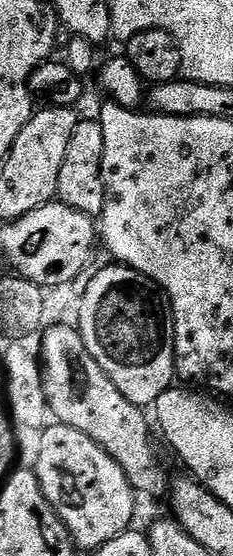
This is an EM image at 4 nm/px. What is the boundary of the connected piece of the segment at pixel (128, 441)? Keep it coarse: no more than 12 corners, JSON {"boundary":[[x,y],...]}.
{"boundary":[[80,331],[38,358],[59,425],[90,436],[137,495],[169,493],[150,418],[98,368]]}

